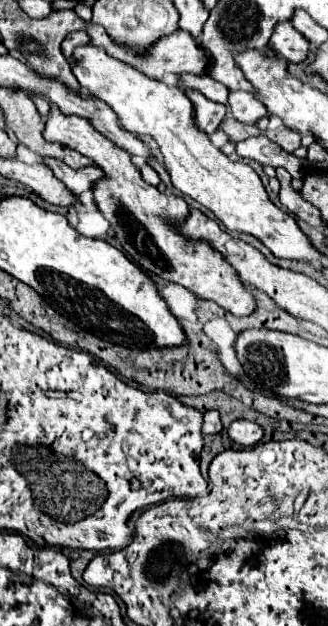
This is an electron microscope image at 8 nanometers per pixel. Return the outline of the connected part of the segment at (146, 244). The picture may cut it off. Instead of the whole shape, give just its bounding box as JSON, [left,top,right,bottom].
[44,109,254,315]

